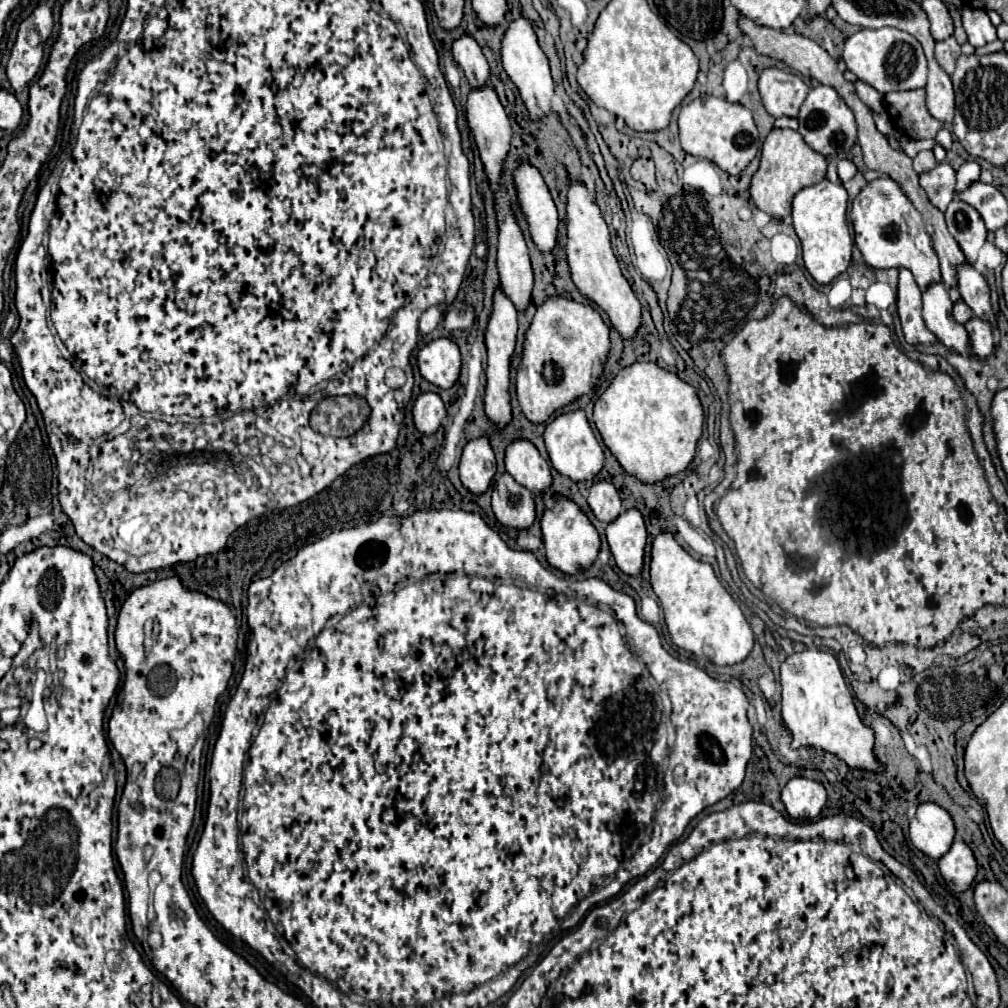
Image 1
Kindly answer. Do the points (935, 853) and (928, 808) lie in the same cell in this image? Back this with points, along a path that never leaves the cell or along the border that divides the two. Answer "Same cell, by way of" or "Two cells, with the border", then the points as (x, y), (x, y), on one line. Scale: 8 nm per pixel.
Same cell, by way of (935, 831)

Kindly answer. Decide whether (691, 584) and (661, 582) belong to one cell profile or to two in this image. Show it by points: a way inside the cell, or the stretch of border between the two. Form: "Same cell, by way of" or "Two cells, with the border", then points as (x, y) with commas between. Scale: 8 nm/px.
Same cell, by way of (690, 596)

